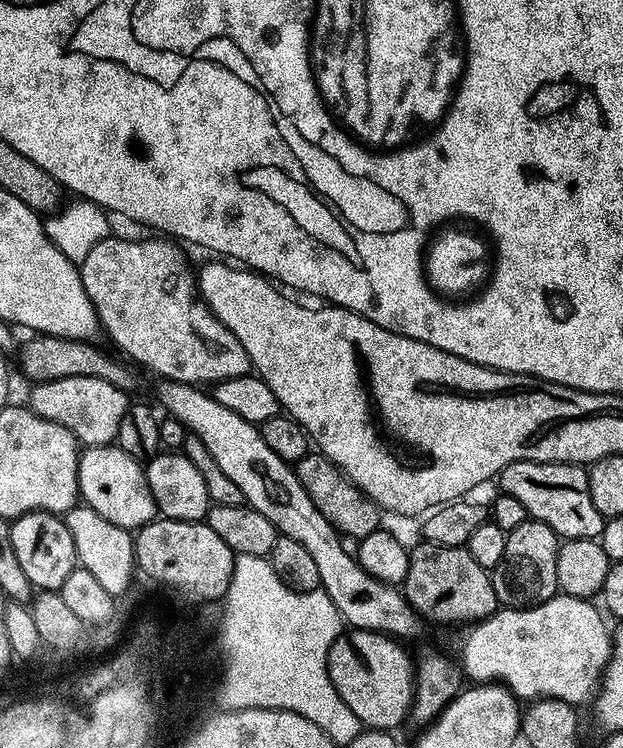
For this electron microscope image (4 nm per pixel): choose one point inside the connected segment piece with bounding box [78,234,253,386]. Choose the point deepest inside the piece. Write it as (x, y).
(147, 300)

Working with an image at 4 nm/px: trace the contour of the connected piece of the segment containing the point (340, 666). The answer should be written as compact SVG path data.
M361 628L344 630L330 646L328 672L330 682L346 706L368 730L396 730L412 710L412 695L416 692L414 660L408 657L399 639L382 632L367 632Z

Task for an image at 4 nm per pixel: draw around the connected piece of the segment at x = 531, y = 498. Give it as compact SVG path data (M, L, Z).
M516 460L500 471L498 483L500 483L499 491L518 499L531 519L546 522L546 526L550 526L550 530L554 530L556 535L564 540L595 540L602 534L606 517L598 514L594 501L590 498L588 474L581 465L543 464L533 460Z

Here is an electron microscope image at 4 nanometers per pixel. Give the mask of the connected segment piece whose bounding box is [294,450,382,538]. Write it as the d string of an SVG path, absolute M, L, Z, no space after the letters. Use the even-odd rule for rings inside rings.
M309 451L308 455L295 461L294 467L298 482L302 482L302 490L310 494L310 502L318 506L318 510L336 527L341 537L361 538L381 527L381 509L339 466L321 456L319 451Z

